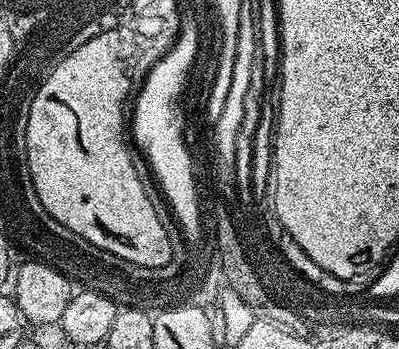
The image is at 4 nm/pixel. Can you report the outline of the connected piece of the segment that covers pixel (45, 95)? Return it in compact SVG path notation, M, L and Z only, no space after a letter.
M116 37L94 39L82 50L69 56L59 66L51 69L41 81L41 86L31 101L28 112L26 142L28 168L32 172L32 184L40 204L64 228L72 228L76 236L84 236L96 248L112 252L125 263L140 264L155 271L168 264L172 256L172 244L168 232L164 232L160 219L152 209L152 200L144 196L140 176L132 168L131 147L126 146L122 135L122 114L118 106L127 105L124 87L128 84L127 51Z

